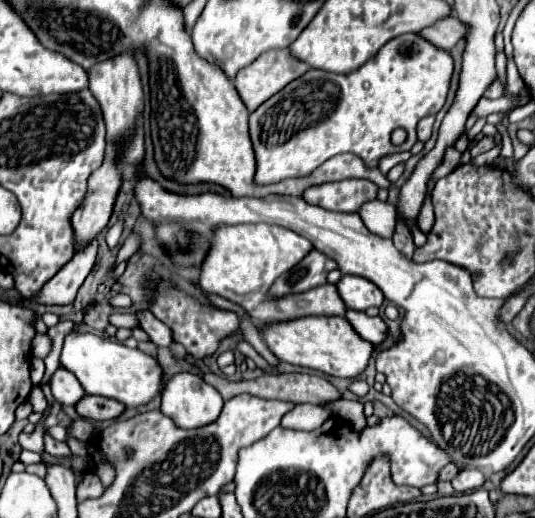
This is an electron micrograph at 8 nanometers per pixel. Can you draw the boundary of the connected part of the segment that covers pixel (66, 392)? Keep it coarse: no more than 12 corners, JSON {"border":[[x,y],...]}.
{"border":[[65,368],[51,376],[51,392],[65,406],[85,396],[77,376]]}

